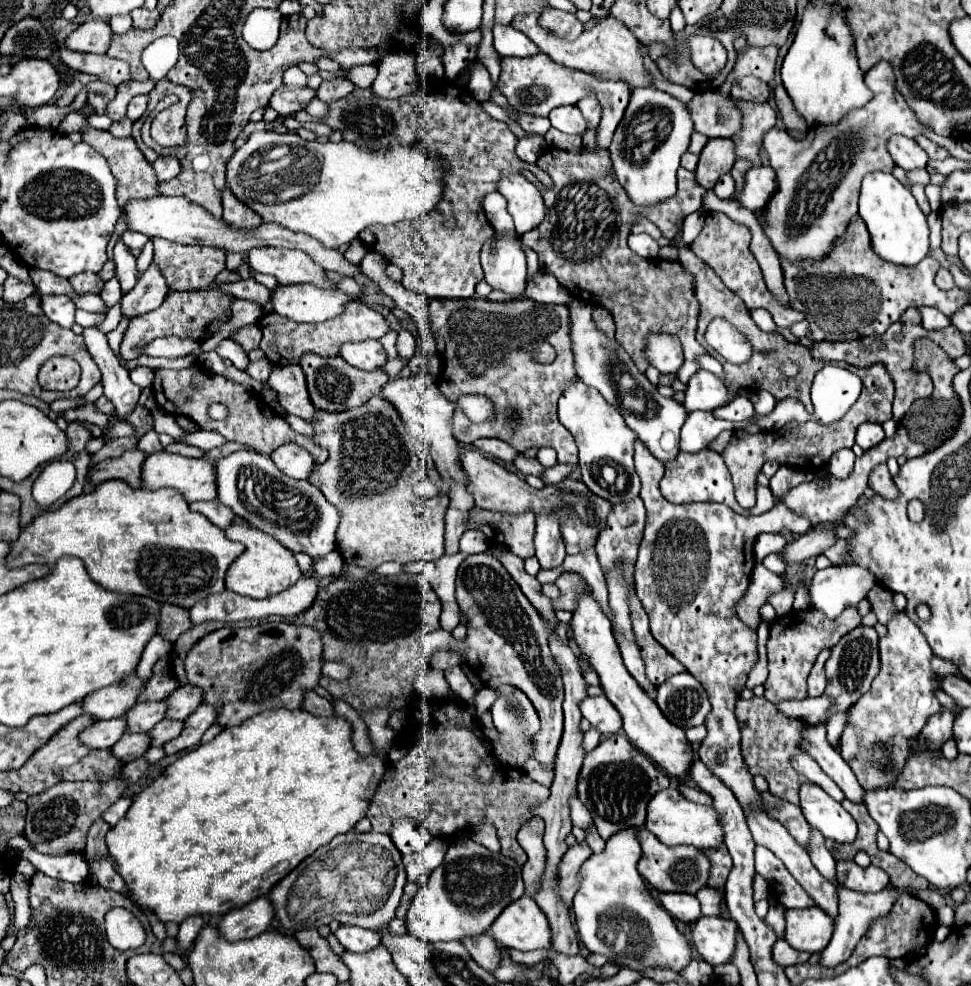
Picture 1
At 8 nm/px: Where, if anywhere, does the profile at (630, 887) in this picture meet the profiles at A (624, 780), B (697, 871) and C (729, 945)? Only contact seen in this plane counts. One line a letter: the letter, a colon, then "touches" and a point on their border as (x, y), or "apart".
A: touches (622, 830)
B: touches (639, 859)
C: touches (690, 942)

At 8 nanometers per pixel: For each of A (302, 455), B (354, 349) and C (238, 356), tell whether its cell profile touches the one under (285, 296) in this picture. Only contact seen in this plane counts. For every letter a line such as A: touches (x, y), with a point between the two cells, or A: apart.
A: apart
B: apart
C: apart

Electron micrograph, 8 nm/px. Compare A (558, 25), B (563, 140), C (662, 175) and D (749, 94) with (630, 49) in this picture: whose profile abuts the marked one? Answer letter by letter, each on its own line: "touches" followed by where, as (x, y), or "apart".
A: touches (554, 33)
B: apart
C: touches (641, 86)
D: apart

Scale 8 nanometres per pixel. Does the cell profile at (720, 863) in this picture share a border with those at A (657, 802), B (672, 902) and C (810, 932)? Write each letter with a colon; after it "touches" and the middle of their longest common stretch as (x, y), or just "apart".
A: touches (714, 848)
B: apart
C: apart

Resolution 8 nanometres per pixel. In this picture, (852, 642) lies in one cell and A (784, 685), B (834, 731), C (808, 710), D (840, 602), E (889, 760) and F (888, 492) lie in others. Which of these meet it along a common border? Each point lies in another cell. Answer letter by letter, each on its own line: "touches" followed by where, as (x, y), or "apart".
A: touches (844, 635)
B: touches (839, 712)
C: touches (832, 701)
D: apart
E: touches (875, 676)
F: apart

